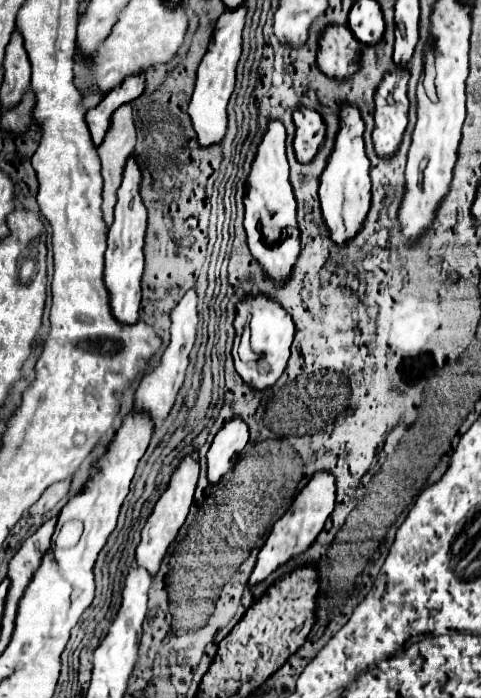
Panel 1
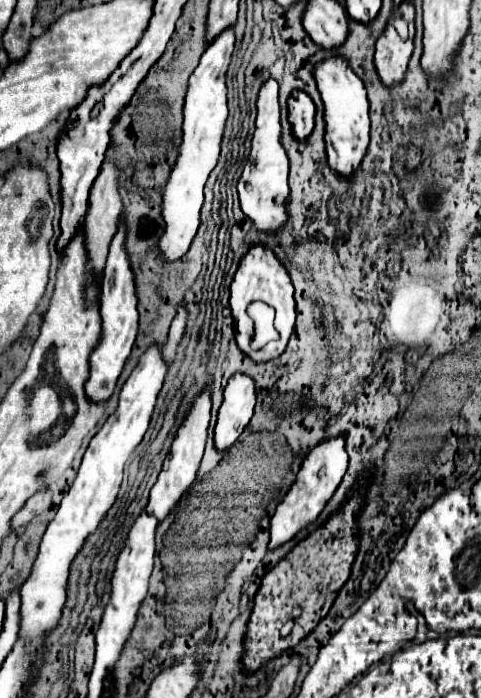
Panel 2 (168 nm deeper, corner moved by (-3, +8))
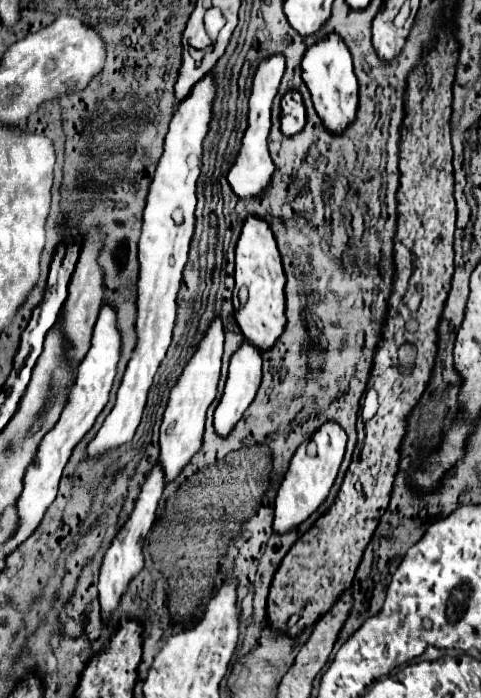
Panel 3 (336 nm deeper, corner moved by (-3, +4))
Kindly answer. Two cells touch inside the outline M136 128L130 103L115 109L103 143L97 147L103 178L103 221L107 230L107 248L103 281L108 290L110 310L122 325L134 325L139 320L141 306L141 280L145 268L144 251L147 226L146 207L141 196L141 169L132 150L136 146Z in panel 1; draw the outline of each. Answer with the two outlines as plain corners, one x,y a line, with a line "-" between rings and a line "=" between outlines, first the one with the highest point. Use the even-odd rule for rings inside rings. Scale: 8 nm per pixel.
130,103
115,109
103,143
97,147
103,178
102,206
106,228
111,227
115,216
117,191
123,181
126,162
136,146
136,128
=
130,156
126,162
121,187
117,191
115,216
107,230
103,281
108,290
112,316
122,325
136,324
141,306
141,280
145,268
143,247
148,215
141,196
141,179
141,169
134,156

